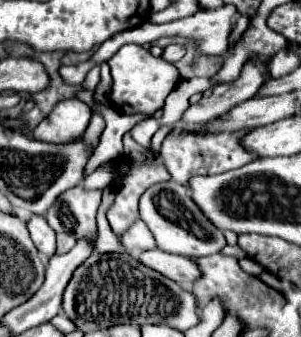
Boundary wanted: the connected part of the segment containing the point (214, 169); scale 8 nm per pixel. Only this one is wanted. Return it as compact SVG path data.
M181 130L177 135L167 135L164 139L159 155L164 157L164 163L166 163L166 169L168 173L172 175L172 179L176 183L182 183L186 185L188 179L192 175L214 175L214 173L224 173L224 171L230 171L230 169L236 169L236 167L242 167L246 163L250 163L254 159L252 153L248 153L244 147L240 147L240 137L244 135L244 131L240 133L220 133L220 135L208 135L208 137L200 137L200 135L193 134L187 130Z

